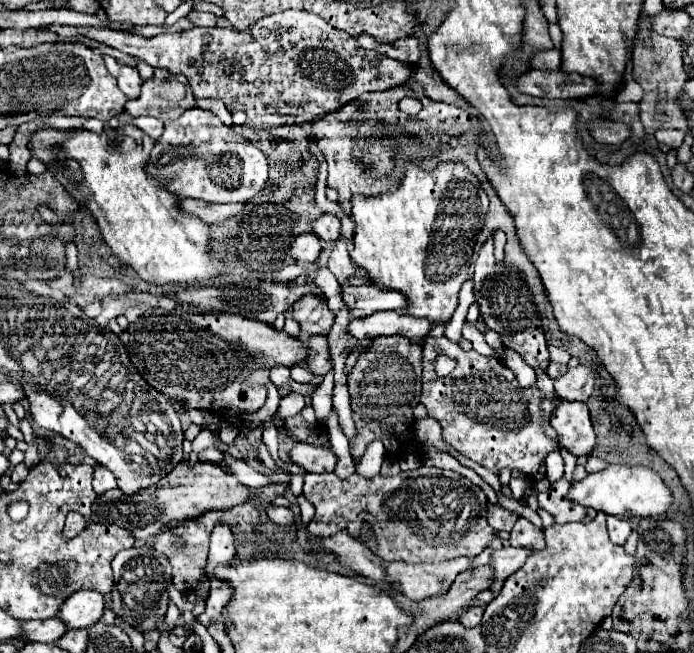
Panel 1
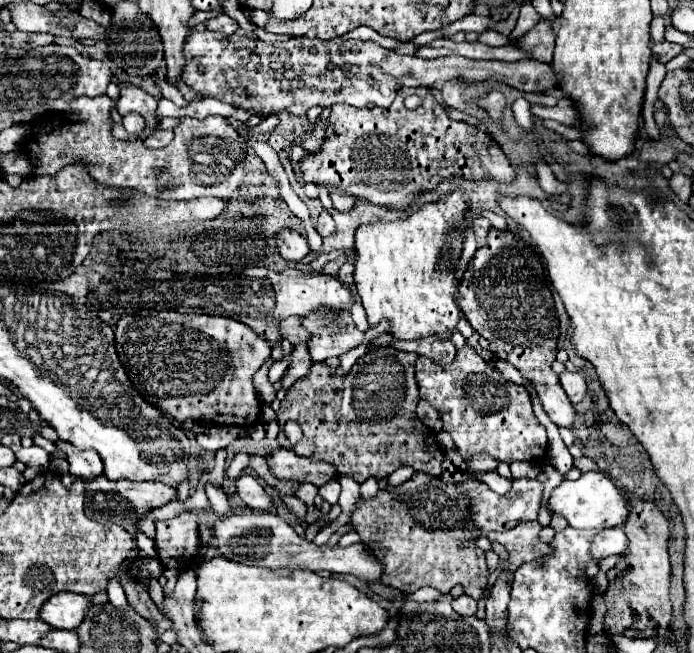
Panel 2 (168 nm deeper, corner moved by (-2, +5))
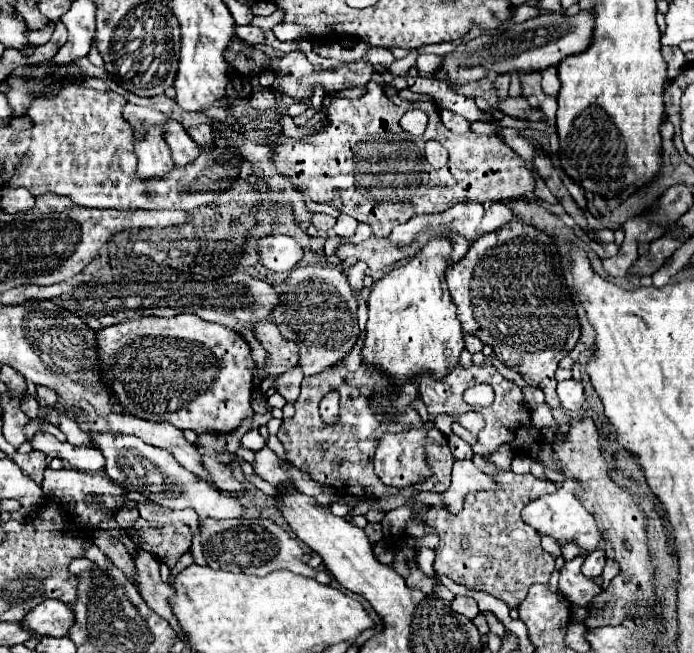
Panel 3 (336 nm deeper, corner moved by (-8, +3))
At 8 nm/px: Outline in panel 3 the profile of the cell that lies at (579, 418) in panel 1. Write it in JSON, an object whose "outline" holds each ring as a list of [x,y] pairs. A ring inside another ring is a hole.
{"outline":[[[512,220],[502,228],[472,242],[464,260],[460,260],[456,266],[450,268],[450,272],[446,272],[446,282],[450,296],[458,308],[462,330],[478,336],[484,344],[490,344],[496,358],[512,370],[520,372],[520,376],[530,386],[542,388],[542,392],[546,394],[546,404],[552,410],[560,408],[562,404],[556,396],[556,378],[550,378],[550,374],[556,372],[560,358],[574,348],[580,336],[580,326],[552,238],[536,230],[534,226]]]}

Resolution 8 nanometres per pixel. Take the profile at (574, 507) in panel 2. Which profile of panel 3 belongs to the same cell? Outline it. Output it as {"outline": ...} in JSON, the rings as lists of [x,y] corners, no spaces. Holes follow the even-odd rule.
{"outline":[[[556,490],[556,492],[552,492],[552,494],[546,494],[546,496],[542,496],[540,498],[540,516],[538,516],[538,500],[534,500],[534,502],[530,502],[526,508],[524,508],[524,512],[522,512],[522,520],[526,522],[526,524],[530,524],[532,528],[536,528],[540,534],[548,534],[548,536],[552,536],[554,540],[574,540],[580,548],[584,548],[584,550],[594,550],[594,548],[598,548],[600,546],[600,542],[604,540],[604,536],[602,536],[602,532],[598,530],[598,526],[596,526],[596,520],[594,520],[594,516],[590,516],[590,512],[582,506],[582,502],[578,500],[578,496],[576,494],[572,494],[572,492],[562,492],[562,490]]]}

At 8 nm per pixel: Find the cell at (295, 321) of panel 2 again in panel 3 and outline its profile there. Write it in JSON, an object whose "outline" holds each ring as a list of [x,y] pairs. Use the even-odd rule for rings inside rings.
{"outline":[[[272,322],[266,324],[258,324],[258,342],[268,350],[268,374],[278,376],[284,374],[288,368],[298,364],[298,344],[294,344],[292,340],[286,340],[278,326]]]}

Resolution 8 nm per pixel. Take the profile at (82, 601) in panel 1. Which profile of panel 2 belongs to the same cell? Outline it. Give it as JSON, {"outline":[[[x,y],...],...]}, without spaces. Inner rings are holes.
{"outline":[[[54,594],[40,608],[40,620],[58,630],[76,630],[88,612],[88,602],[82,594]]]}

